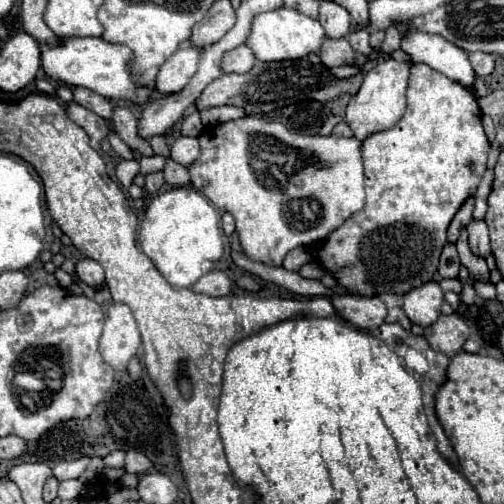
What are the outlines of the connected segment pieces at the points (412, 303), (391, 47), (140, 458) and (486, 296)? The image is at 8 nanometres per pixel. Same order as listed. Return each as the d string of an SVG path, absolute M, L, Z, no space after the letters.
M430 281L422 287L416 287L414 291L404 295L404 313L414 325L428 327L440 317L440 307L444 303L442 289L436 281Z
M388 27L386 29L386 39L384 39L380 49L384 53L392 53L392 51L400 49L400 31L398 31L398 27Z
M128 451L128 453L126 453L126 465L124 465L124 469L126 469L128 473L140 475L140 473L144 473L150 465L152 465L150 459L148 459L146 455L142 455L140 451Z
M475 281L473 284L475 291L484 300L494 300L496 298L496 288L494 284L480 281Z

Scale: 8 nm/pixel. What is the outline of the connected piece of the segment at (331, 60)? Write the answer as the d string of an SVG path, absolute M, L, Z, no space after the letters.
M326 39L318 55L326 67L340 67L354 63L354 51L346 39Z

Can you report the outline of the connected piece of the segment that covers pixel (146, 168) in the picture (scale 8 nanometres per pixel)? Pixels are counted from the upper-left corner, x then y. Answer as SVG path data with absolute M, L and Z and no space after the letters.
M154 155L154 157L142 157L140 159L140 173L142 175L150 175L150 173L158 173L164 167L164 157Z

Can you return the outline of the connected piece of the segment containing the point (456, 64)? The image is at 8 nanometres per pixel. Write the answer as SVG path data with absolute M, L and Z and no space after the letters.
M410 31L410 35L402 35L402 51L410 55L412 63L426 63L464 87L474 87L478 79L470 65L468 53L442 39L442 35Z

